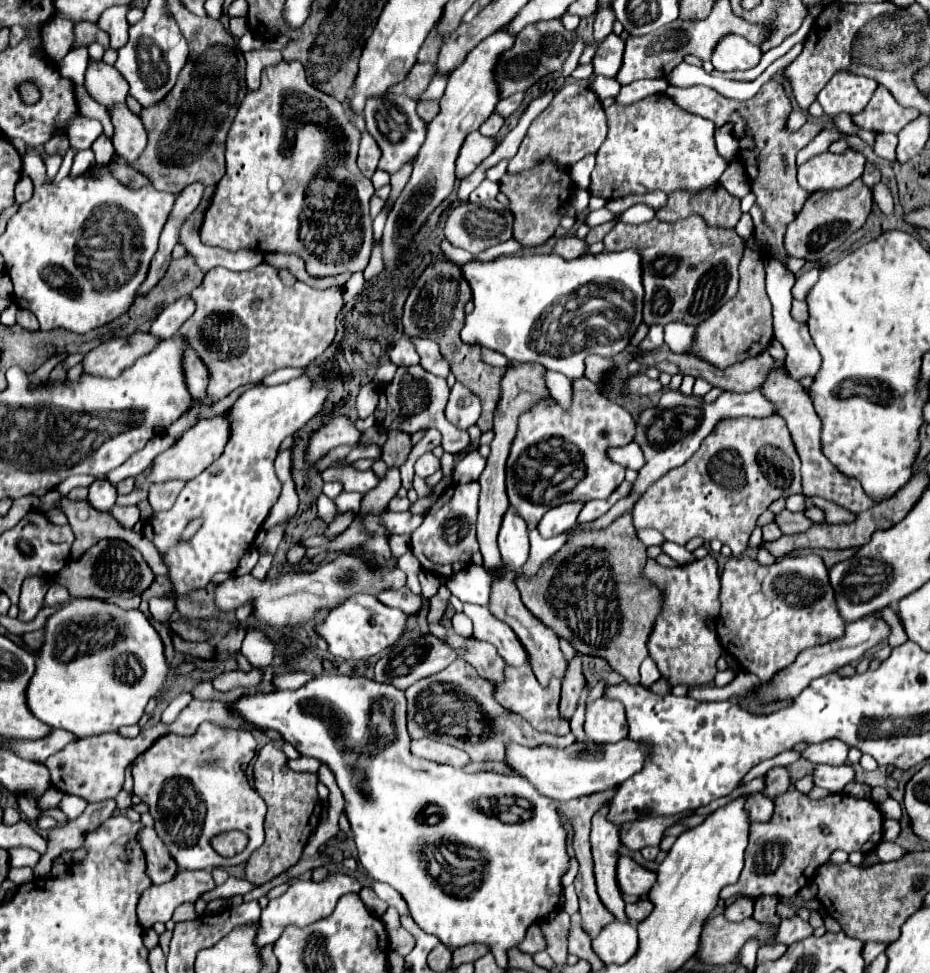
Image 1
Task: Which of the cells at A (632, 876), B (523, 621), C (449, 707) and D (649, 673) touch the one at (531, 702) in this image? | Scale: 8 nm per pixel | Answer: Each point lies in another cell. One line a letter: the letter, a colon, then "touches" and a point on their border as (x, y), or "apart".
A: apart
B: touches (540, 681)
C: touches (523, 717)
D: apart

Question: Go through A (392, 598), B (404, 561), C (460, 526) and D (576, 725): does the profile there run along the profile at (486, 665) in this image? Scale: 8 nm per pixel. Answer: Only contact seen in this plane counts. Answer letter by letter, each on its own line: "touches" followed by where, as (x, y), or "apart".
A: apart
B: apart
C: apart
D: apart

